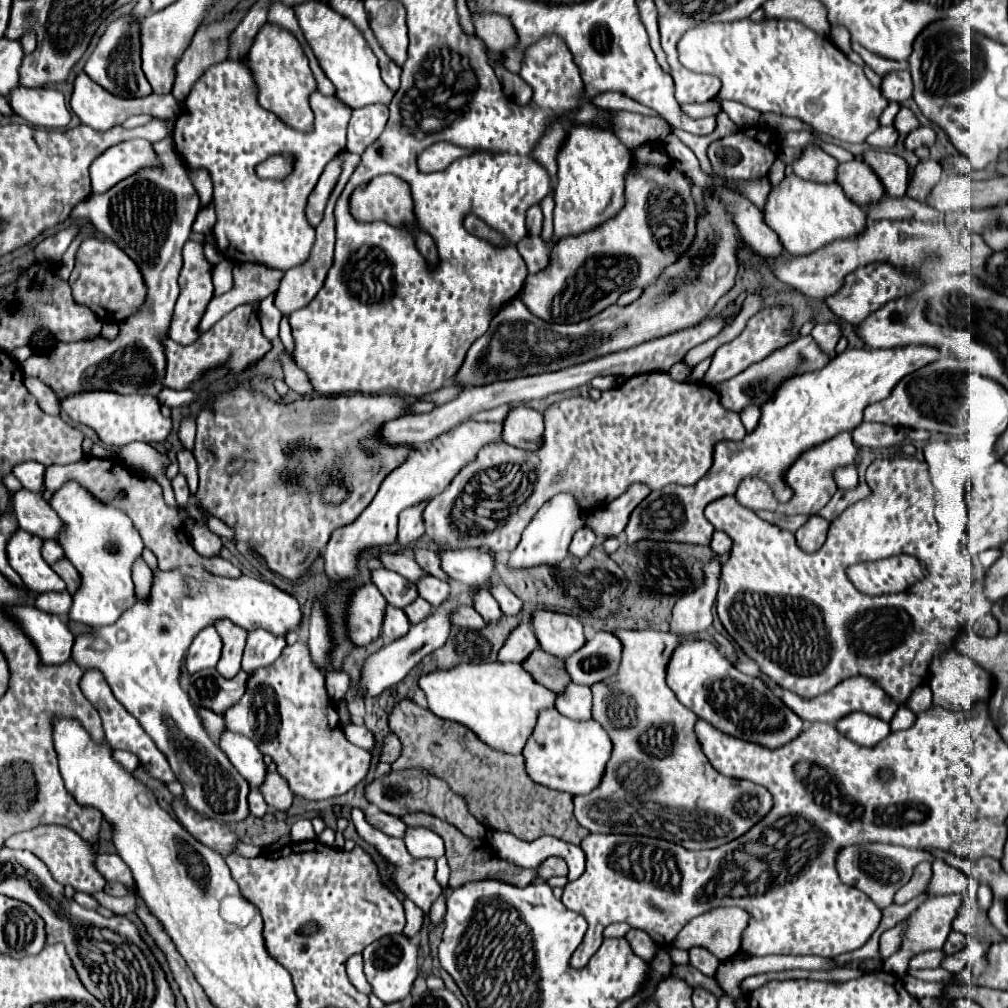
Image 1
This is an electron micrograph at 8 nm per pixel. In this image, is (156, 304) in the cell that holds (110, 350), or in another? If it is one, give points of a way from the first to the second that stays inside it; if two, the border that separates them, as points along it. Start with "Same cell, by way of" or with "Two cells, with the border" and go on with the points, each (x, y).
Same cell, by way of (135, 327), (156, 324)

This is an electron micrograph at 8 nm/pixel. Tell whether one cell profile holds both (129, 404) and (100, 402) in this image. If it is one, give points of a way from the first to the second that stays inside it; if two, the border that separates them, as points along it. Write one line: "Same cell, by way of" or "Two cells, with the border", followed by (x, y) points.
Same cell, by way of (107, 404)

